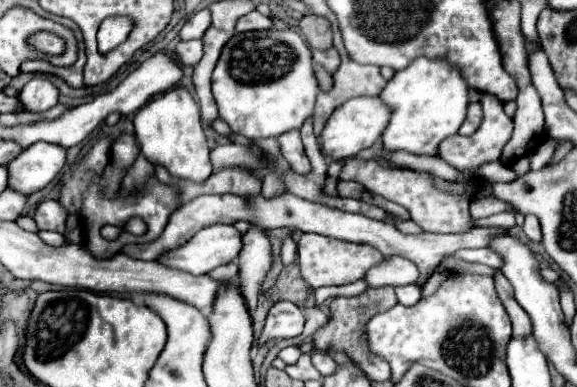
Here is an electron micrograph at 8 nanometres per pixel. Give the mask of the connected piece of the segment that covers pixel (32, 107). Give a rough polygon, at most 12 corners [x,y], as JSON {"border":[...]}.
{"border":[[33,77],[19,93],[23,111],[43,113],[57,105],[59,91]]}

